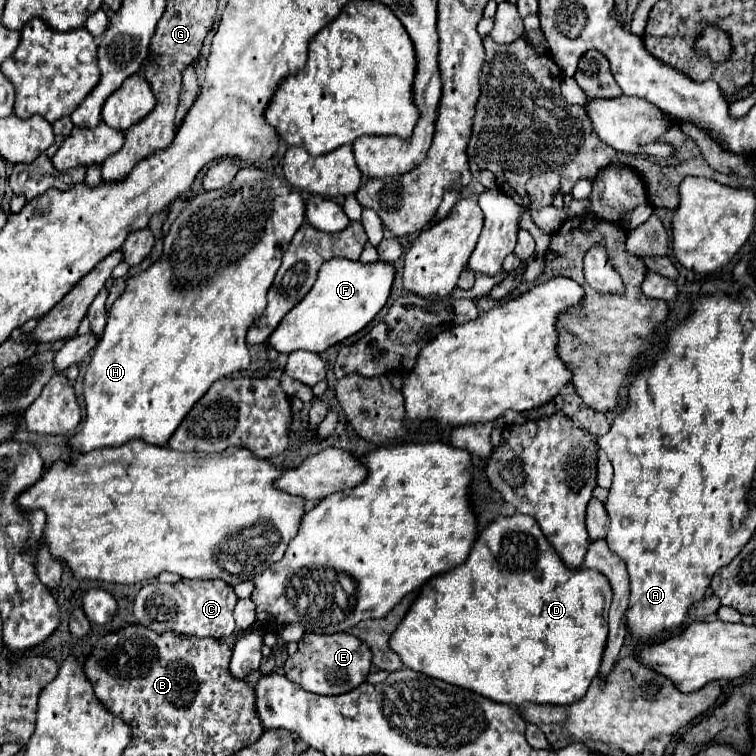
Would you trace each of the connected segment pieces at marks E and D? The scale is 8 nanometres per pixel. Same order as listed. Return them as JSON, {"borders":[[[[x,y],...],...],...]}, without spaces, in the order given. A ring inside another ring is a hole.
{"borders":[[[[338,632],[330,636],[304,634],[304,638],[298,642],[296,654],[292,654],[286,660],[284,674],[288,680],[300,684],[308,692],[334,696],[360,686],[366,680],[370,666],[372,666],[372,652],[354,634],[348,632]]],[[[514,514],[514,516],[504,516],[504,518],[496,518],[490,526],[486,526],[478,540],[472,546],[472,552],[468,556],[468,560],[460,566],[456,566],[454,570],[446,572],[446,574],[438,574],[436,578],[430,578],[428,584],[422,586],[418,598],[414,600],[414,604],[410,606],[408,614],[404,616],[404,620],[400,622],[400,626],[396,628],[396,632],[390,638],[390,648],[400,654],[402,662],[406,668],[412,668],[416,672],[428,674],[432,678],[444,680],[452,686],[464,686],[466,690],[472,690],[480,696],[486,696],[494,702],[500,704],[510,704],[514,708],[520,708],[524,702],[536,702],[536,704],[570,704],[580,700],[592,678],[598,674],[600,668],[600,660],[602,660],[602,650],[606,646],[606,636],[608,636],[608,610],[610,610],[610,602],[612,602],[612,590],[608,580],[590,568],[580,568],[580,570],[570,570],[562,564],[560,556],[556,554],[556,550],[550,546],[550,542],[546,540],[546,536],[542,534],[540,526],[536,526],[536,520],[532,516],[524,516],[524,514]]]]}

